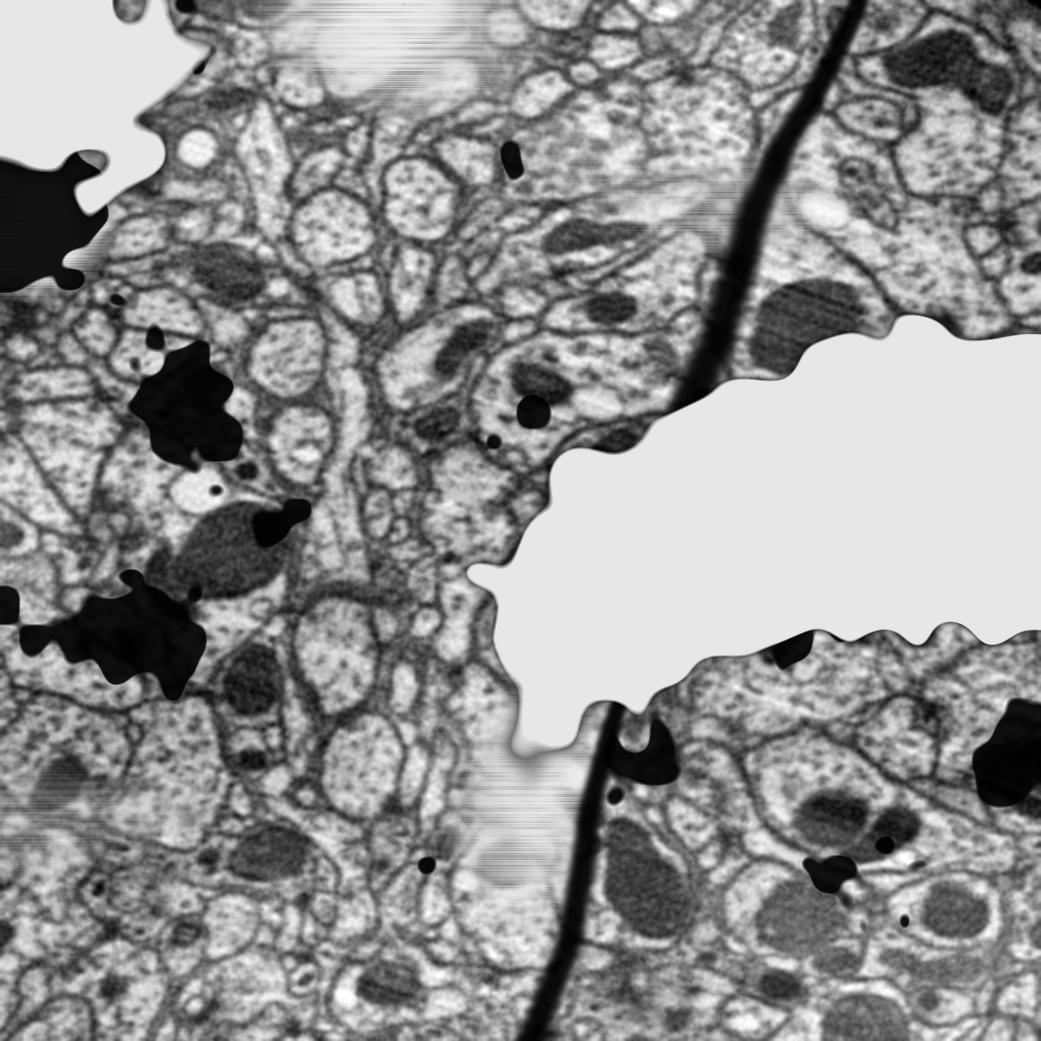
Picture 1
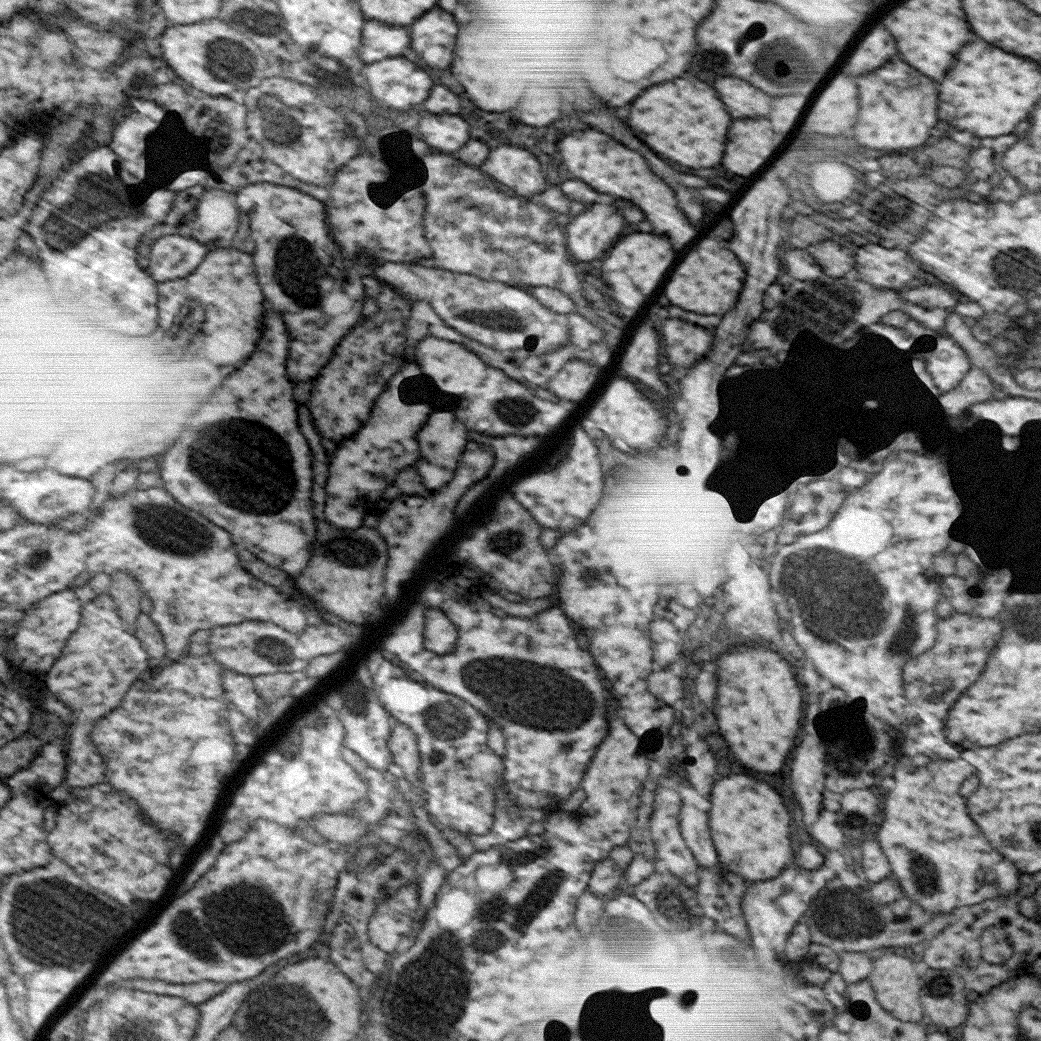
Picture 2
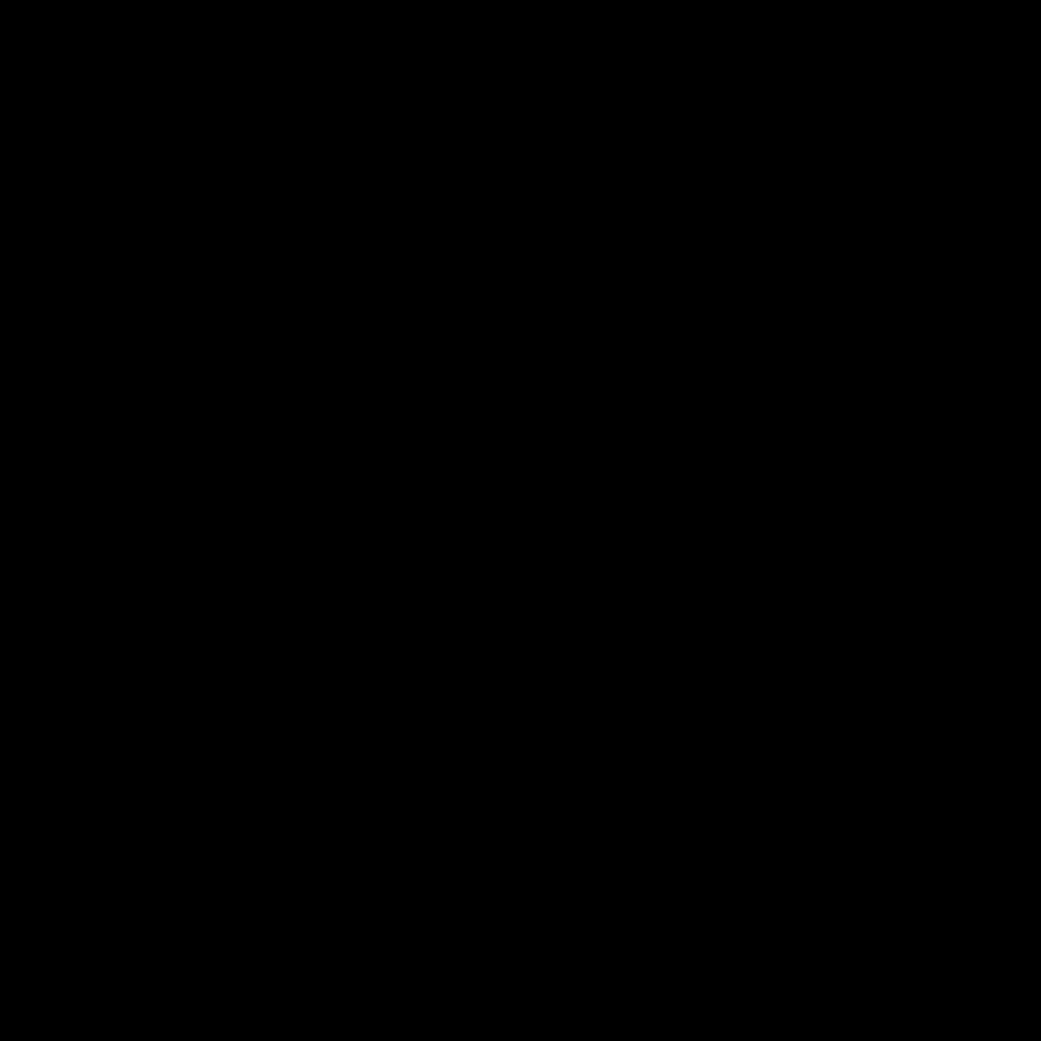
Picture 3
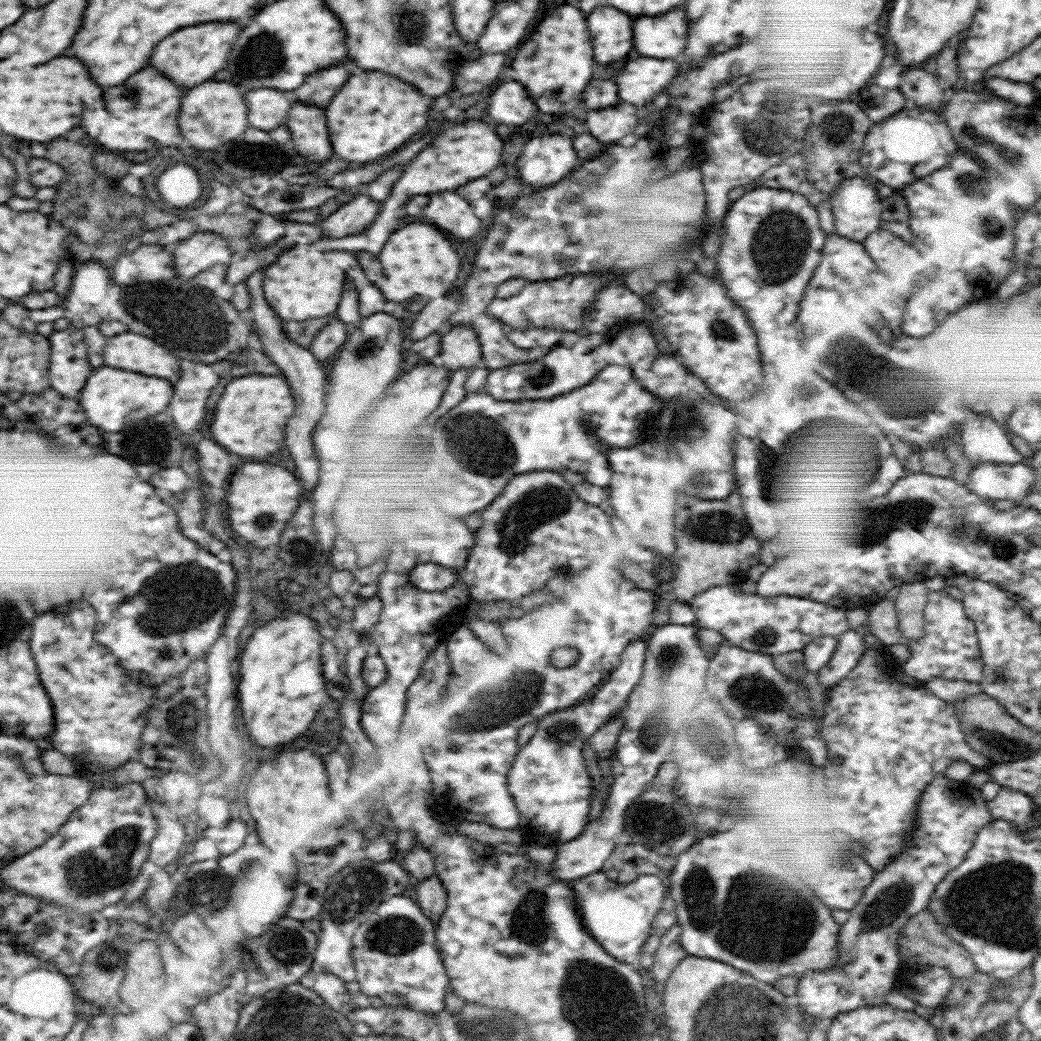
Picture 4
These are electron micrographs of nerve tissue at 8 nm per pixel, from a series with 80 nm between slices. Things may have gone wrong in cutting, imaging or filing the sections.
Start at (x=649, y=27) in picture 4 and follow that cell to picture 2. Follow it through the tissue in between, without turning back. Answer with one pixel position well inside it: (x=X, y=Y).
(x=380, y=39)

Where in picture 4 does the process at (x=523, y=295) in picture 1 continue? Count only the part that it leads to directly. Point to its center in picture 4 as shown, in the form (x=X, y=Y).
(x=459, y=348)

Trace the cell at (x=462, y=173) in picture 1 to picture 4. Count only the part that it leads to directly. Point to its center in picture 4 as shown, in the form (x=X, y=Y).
(x=448, y=211)

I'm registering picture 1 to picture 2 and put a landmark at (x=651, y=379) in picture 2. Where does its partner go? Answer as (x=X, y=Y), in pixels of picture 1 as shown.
(x=393, y=328)

